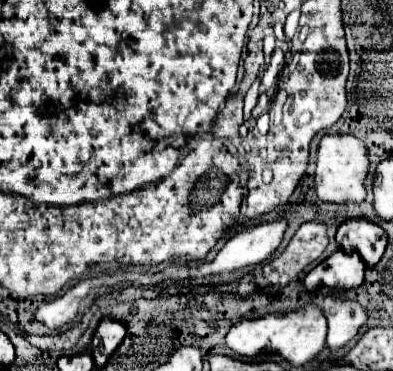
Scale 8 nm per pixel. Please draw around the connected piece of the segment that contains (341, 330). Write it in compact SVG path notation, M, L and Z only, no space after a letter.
M327 295L323 301L323 313L327 317L327 347L339 349L347 345L367 321L367 313L357 301L341 301Z

